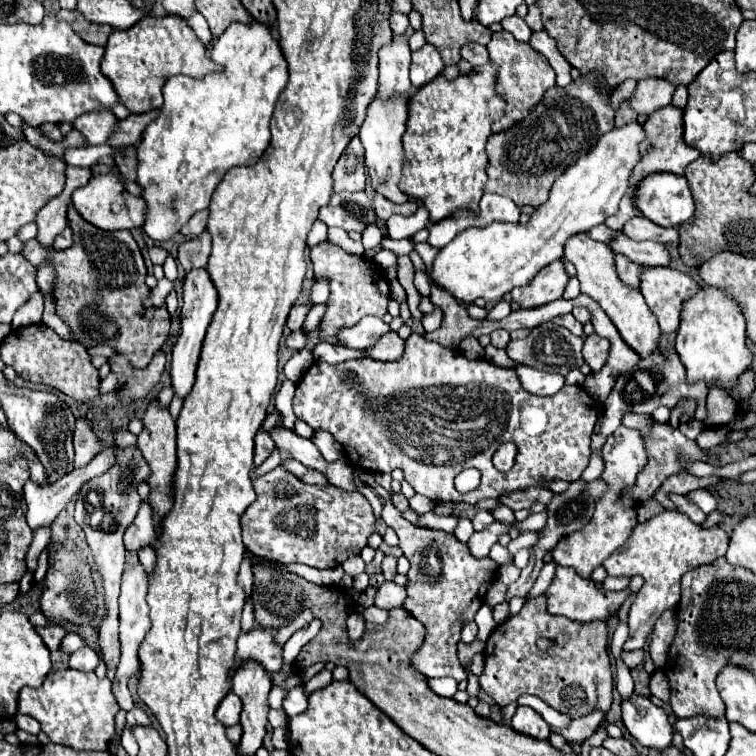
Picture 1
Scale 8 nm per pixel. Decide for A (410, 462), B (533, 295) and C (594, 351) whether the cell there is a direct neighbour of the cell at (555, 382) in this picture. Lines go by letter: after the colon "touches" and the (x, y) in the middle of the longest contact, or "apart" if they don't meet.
A: touches (530, 391)
B: apart
C: apart

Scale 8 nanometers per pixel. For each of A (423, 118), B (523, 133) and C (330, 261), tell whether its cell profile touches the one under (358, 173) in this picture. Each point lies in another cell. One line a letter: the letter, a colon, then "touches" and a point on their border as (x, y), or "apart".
A: apart
B: apart
C: apart

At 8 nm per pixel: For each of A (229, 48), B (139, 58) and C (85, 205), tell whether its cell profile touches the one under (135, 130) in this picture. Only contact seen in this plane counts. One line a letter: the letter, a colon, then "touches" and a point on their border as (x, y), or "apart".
A: touches (147, 125)
B: touches (145, 111)
C: apart

